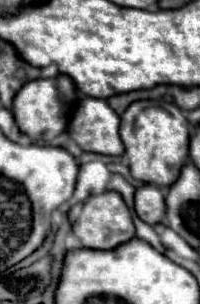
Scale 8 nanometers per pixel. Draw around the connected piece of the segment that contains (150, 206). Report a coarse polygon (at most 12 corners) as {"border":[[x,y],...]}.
{"border":[[143,185],[135,213],[149,225],[163,219],[163,191]]}

